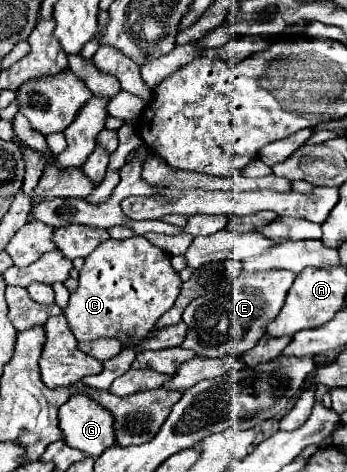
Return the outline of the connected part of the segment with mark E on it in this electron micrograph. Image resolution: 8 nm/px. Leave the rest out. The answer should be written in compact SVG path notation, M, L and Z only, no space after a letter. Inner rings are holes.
M272 269L262 273L244 273L226 291L214 291L194 299L184 311L184 323L188 325L184 349L192 349L200 357L222 357L222 355L244 355L250 351L266 331L266 325L278 315L292 287L296 273L284 269ZM228 323L228 329L226 329Z

